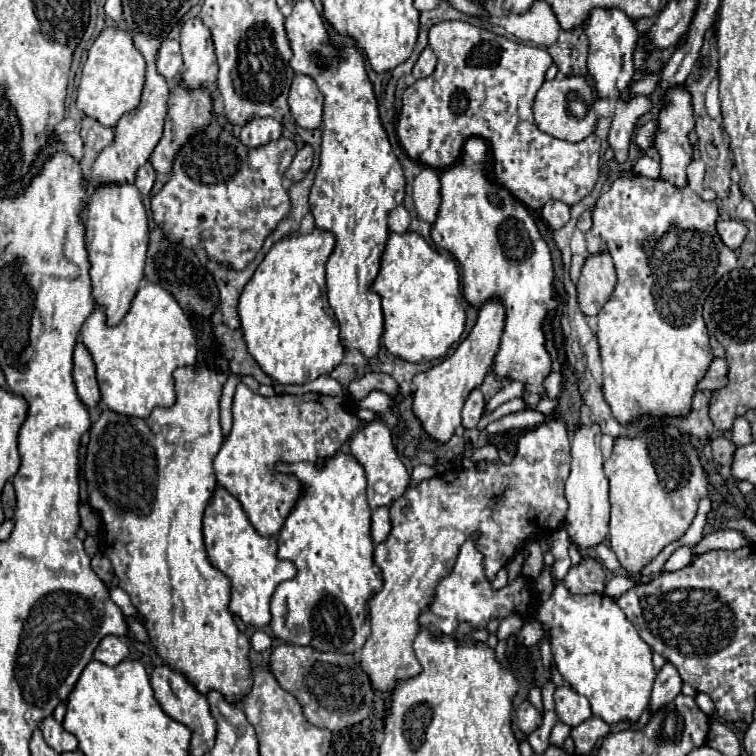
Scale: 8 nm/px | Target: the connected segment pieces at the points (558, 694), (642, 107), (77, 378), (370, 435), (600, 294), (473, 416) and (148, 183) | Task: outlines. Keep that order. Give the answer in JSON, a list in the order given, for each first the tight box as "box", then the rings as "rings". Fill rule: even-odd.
[{"box":[554,686,592,726],"rings":[[[570,686],[556,688],[554,702],[556,702],[556,714],[558,714],[560,722],[564,722],[568,726],[578,726],[584,720],[592,718],[588,700],[584,696],[580,696],[578,692],[574,692]]]},{"box":[608,96,654,162],"rings":[[[620,96],[616,100],[616,112],[612,118],[612,128],[608,134],[608,142],[612,142],[612,148],[616,152],[616,162],[624,162],[630,146],[632,132],[636,128],[638,118],[648,114],[654,108],[654,102],[650,96]]]},{"box":[74,340,100,408],"rings":[[[78,340],[74,350],[74,382],[78,396],[86,408],[96,408],[100,404],[100,388],[96,380],[96,366],[90,352]]]},{"box":[350,420,410,508],"rings":[[[372,420],[368,424],[364,424],[362,428],[358,428],[352,438],[350,438],[350,450],[352,450],[352,456],[364,466],[366,470],[366,478],[368,478],[368,504],[370,508],[378,508],[378,506],[390,506],[394,500],[398,500],[406,486],[408,486],[408,480],[410,480],[410,474],[408,470],[404,468],[402,460],[398,458],[396,454],[396,448],[392,444],[392,438],[390,438],[390,430],[386,428],[386,424],[382,420]],[[376,482],[386,482],[388,484],[388,492],[386,494],[378,494],[374,490],[374,484]]]},{"box":[578,252,616,316],"rings":[[[608,252],[588,254],[578,280],[578,300],[584,314],[594,316],[616,286],[616,270]]]},{"box":[462,388,484,430],"rings":[[[476,388],[476,390],[472,390],[472,394],[468,396],[468,400],[464,404],[464,410],[462,410],[462,426],[466,430],[476,428],[478,420],[482,418],[482,412],[484,412],[484,396]]]},{"box":[136,162,156,194],"rings":[[[148,162],[148,164],[144,164],[138,172],[136,172],[136,188],[140,190],[140,194],[150,194],[150,190],[152,190],[152,186],[154,186],[154,182],[156,182],[156,172],[154,172],[154,168],[152,168],[152,164]]]}]

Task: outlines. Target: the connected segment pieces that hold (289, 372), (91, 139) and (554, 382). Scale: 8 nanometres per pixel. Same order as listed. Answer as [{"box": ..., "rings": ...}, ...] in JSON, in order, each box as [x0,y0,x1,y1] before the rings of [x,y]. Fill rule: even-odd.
[{"box":[238,230,344,384],"rings":[[[314,230],[310,234],[288,234],[278,240],[272,250],[264,256],[260,266],[256,268],[250,282],[244,286],[238,314],[242,324],[242,334],[248,344],[248,352],[254,356],[258,366],[280,384],[306,384],[316,380],[318,376],[330,374],[344,356],[344,344],[340,338],[340,328],[336,316],[326,298],[326,278],[324,268],[334,250],[336,238],[332,232]]]},{"box":[80,116,114,152],"rings":[[[88,116],[82,118],[82,130],[80,130],[80,134],[82,134],[84,146],[86,148],[96,148],[96,152],[104,150],[114,140],[112,128],[106,128],[98,120],[88,118]]]},{"box":[544,372,562,399],"rings":[[[552,372],[544,382],[545,398],[553,399],[559,395],[562,387],[561,372]]]}]

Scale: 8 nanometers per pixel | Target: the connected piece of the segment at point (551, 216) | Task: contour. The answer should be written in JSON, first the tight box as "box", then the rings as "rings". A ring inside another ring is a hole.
{"box":[542,202,570,222],"rings":[[[548,202],[542,208],[542,218],[548,222],[568,222],[570,220],[570,208],[564,202]]]}

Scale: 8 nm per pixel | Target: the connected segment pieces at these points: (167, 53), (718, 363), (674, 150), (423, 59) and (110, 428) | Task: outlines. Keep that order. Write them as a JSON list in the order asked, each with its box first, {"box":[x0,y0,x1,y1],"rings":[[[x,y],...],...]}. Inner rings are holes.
[{"box":[156,38,182,80],"rings":[[[170,38],[164,40],[164,44],[156,54],[156,70],[166,80],[172,80],[174,76],[178,76],[178,72],[182,70],[182,54],[180,54],[178,40],[170,40]]]},{"box":[698,358,728,390],"rings":[[[714,358],[706,376],[698,382],[698,388],[700,390],[718,390],[718,388],[724,388],[724,384],[728,382],[726,378],[728,374],[728,364],[726,364],[726,358]]]},{"box":[656,86,694,188],"rings":[[[684,86],[670,90],[664,98],[664,108],[660,110],[660,128],[656,136],[656,150],[662,156],[662,178],[668,180],[676,188],[684,188],[688,184],[688,174],[686,168],[694,160],[692,146],[688,142],[688,134],[694,128],[694,114],[692,114],[692,104],[690,104],[690,94],[684,90]]]},{"box":[412,48,436,80],"rings":[[[426,48],[426,50],[420,54],[418,62],[414,64],[412,76],[414,76],[416,80],[418,80],[418,78],[426,78],[426,76],[430,76],[430,74],[434,72],[434,68],[436,68],[436,56],[434,56],[432,48]]]},{"box":[84,358,252,702],"rings":[[[226,358],[196,362],[174,372],[176,401],[170,408],[156,407],[148,418],[130,418],[102,408],[100,418],[90,428],[84,478],[88,504],[100,514],[102,520],[102,552],[110,556],[114,576],[118,576],[120,588],[130,596],[132,606],[144,620],[144,628],[148,630],[156,652],[168,662],[170,668],[186,674],[198,692],[206,694],[208,690],[218,690],[226,696],[226,700],[236,702],[252,686],[248,660],[250,644],[236,628],[228,610],[230,580],[208,560],[202,534],[202,514],[216,488],[216,472],[212,462],[224,442],[224,432],[220,426],[220,396],[228,376],[230,372]],[[171,417],[178,417],[178,420],[169,430],[170,422],[165,419],[173,419]],[[155,419],[161,422],[161,431],[168,432],[166,438],[162,432],[154,430],[152,424],[158,424]]]}]

